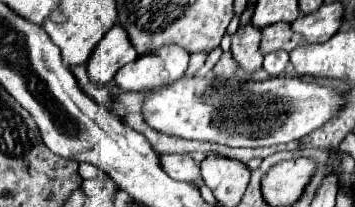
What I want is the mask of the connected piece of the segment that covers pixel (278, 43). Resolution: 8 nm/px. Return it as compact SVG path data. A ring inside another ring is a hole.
M277 22L277 24L271 24L267 28L261 30L263 32L263 38L261 38L261 54L269 54L269 52L277 52L277 50L285 50L285 52L291 52L295 50L301 40L299 36L295 36L295 32L291 32L291 26L287 22Z

